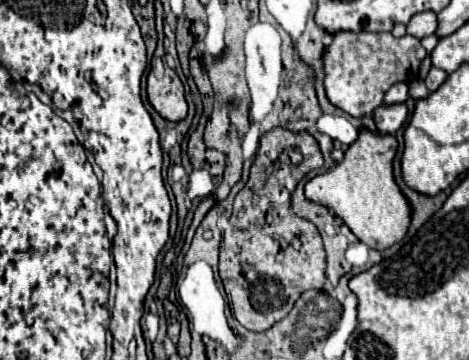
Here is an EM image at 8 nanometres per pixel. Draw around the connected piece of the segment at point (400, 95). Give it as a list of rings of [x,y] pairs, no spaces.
[[[395,83],[387,93],[385,93],[385,103],[383,105],[395,105],[395,103],[405,103],[407,101],[407,85],[405,83]]]

